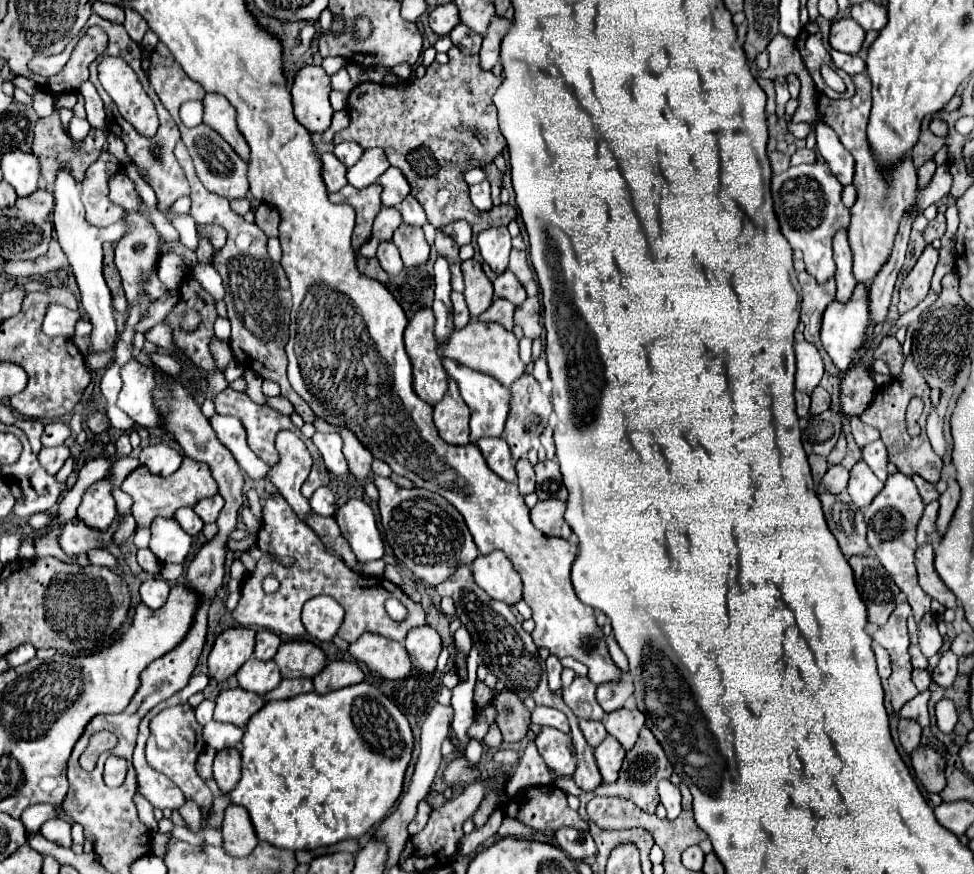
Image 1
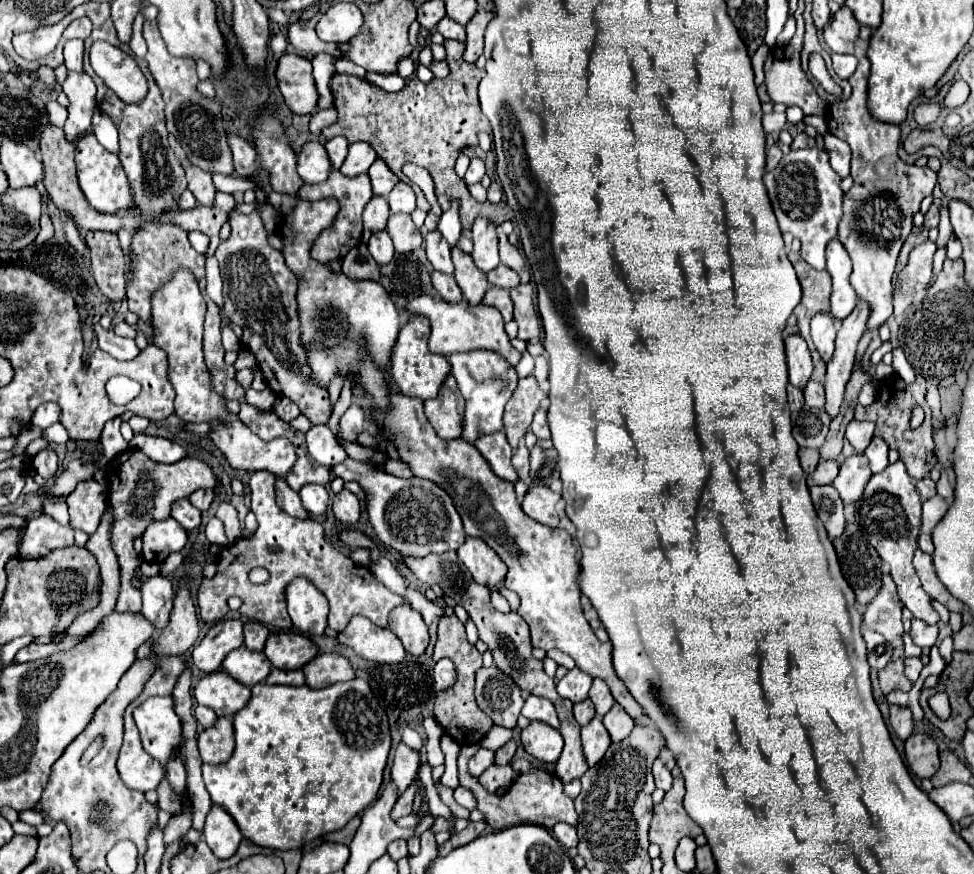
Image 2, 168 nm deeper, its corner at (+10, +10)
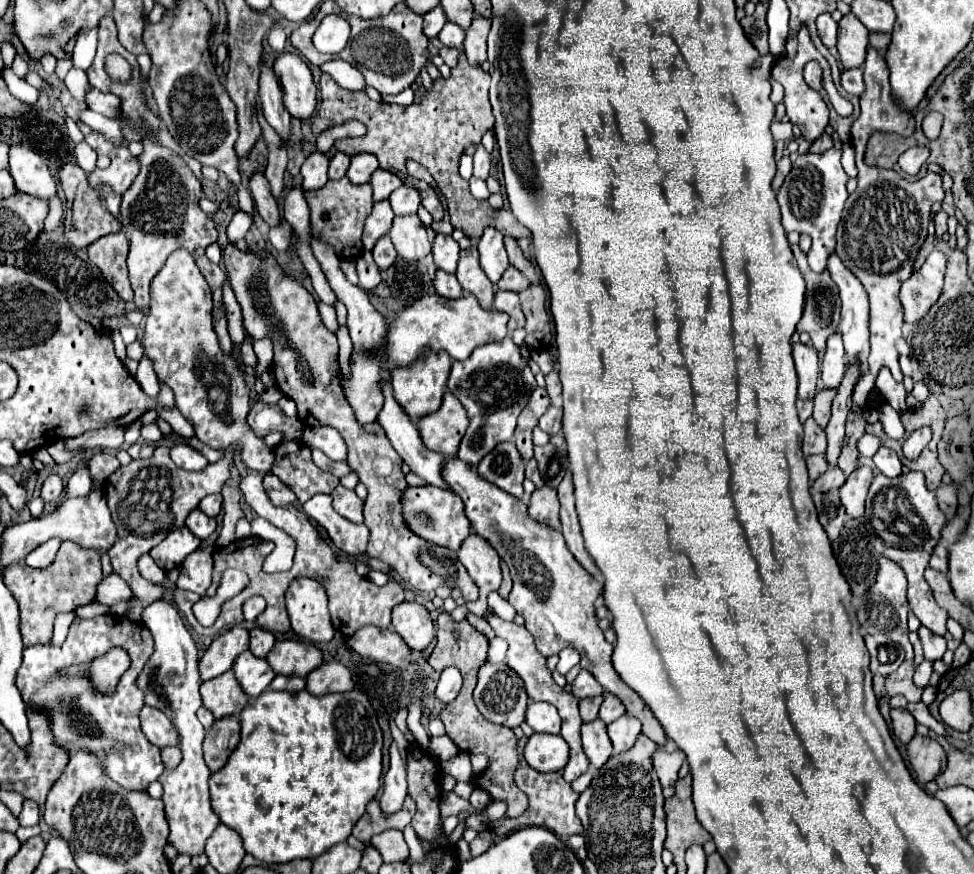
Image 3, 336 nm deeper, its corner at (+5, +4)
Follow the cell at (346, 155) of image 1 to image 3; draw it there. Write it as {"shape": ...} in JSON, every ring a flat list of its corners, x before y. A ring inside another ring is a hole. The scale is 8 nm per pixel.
{"shape":[[335,152,335,156,329,162,329,180,341,180,349,168,349,156,343,152]]}

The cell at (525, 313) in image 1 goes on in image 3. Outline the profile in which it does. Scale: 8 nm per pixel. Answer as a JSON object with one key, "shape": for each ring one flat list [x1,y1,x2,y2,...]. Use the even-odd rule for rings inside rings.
{"shape":[[531,284,527,290,519,292,519,298,523,314,527,318,525,344,533,350,547,350,553,342,553,332,551,332,551,318,547,312,547,296,543,286]]}

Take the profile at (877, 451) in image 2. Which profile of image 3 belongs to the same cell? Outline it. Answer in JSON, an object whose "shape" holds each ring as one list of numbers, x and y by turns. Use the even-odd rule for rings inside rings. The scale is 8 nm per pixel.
{"shape":[[883,446,875,452,873,462,875,462,877,470,883,472,885,476,889,476,889,478,899,476,899,474,901,474,901,468,903,468,903,464,901,464,901,460,897,458,897,454,895,454,893,450,889,450,889,448,883,448]]}

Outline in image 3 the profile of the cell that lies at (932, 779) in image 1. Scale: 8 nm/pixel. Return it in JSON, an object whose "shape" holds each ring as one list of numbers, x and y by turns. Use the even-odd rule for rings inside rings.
{"shape":[[915,734,913,740,907,744,907,756,921,784,935,780,935,776,941,774,941,770,947,764,947,754,943,746,929,736]]}

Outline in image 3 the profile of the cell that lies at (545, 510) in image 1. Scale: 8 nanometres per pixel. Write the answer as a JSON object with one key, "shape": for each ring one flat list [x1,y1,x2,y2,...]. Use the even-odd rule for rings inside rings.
{"shape":[[549,486,535,488,535,492,531,494,531,502,529,502,529,516,551,528,559,528,561,524,559,524,557,490]]}

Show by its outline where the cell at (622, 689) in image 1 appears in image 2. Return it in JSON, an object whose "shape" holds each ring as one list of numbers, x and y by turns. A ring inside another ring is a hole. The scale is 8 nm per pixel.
{"shape":[[594,678,588,696,590,696,590,700,594,702,594,706,596,706,596,714,598,714,598,716,604,716,604,714,608,712,608,708,612,708,614,702,616,702,616,700,612,698,612,694,610,694,606,682,600,680,600,678]]}

